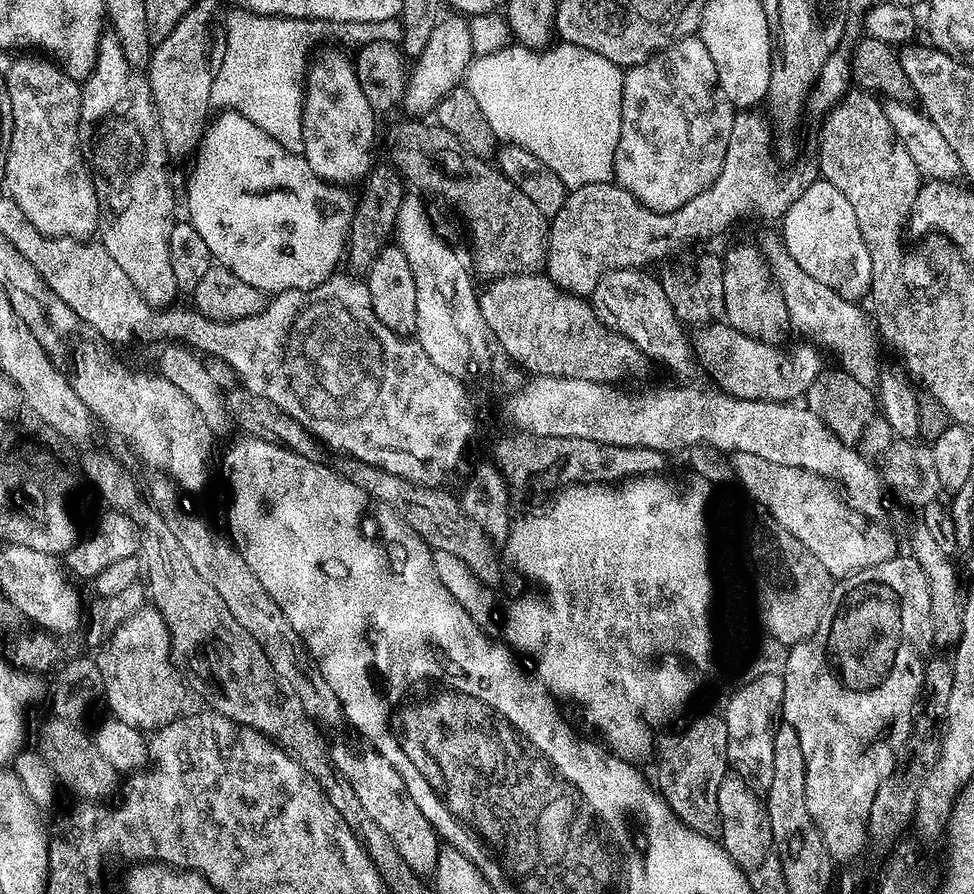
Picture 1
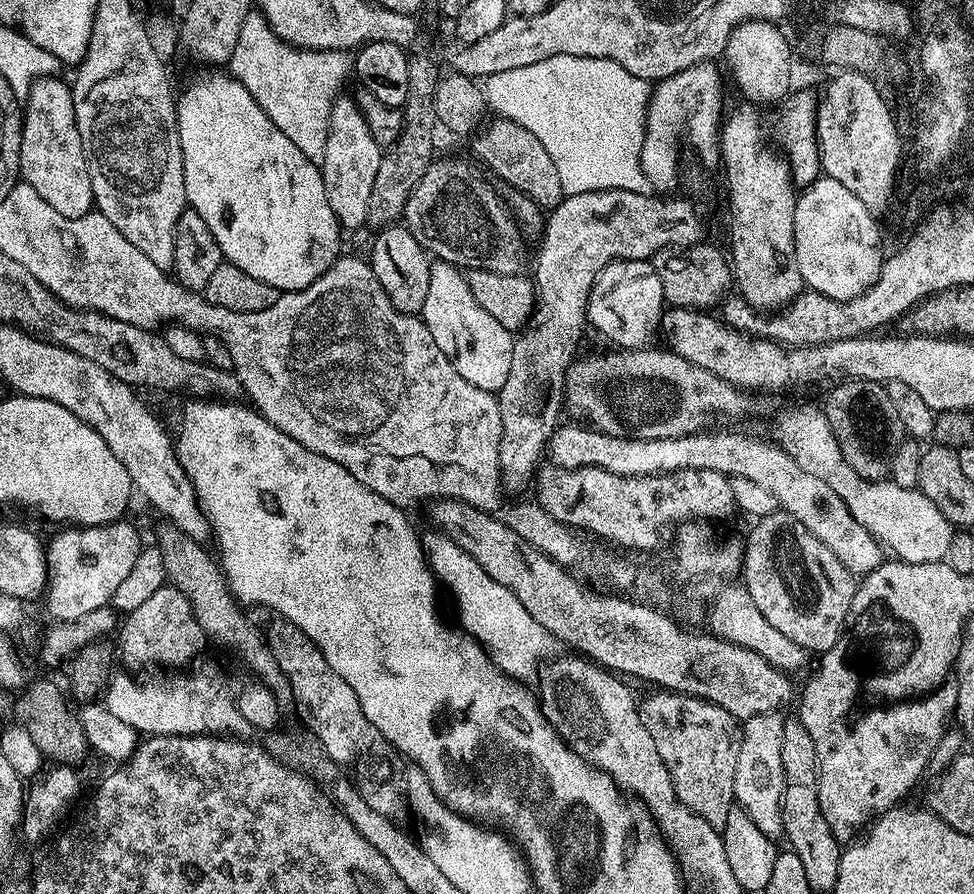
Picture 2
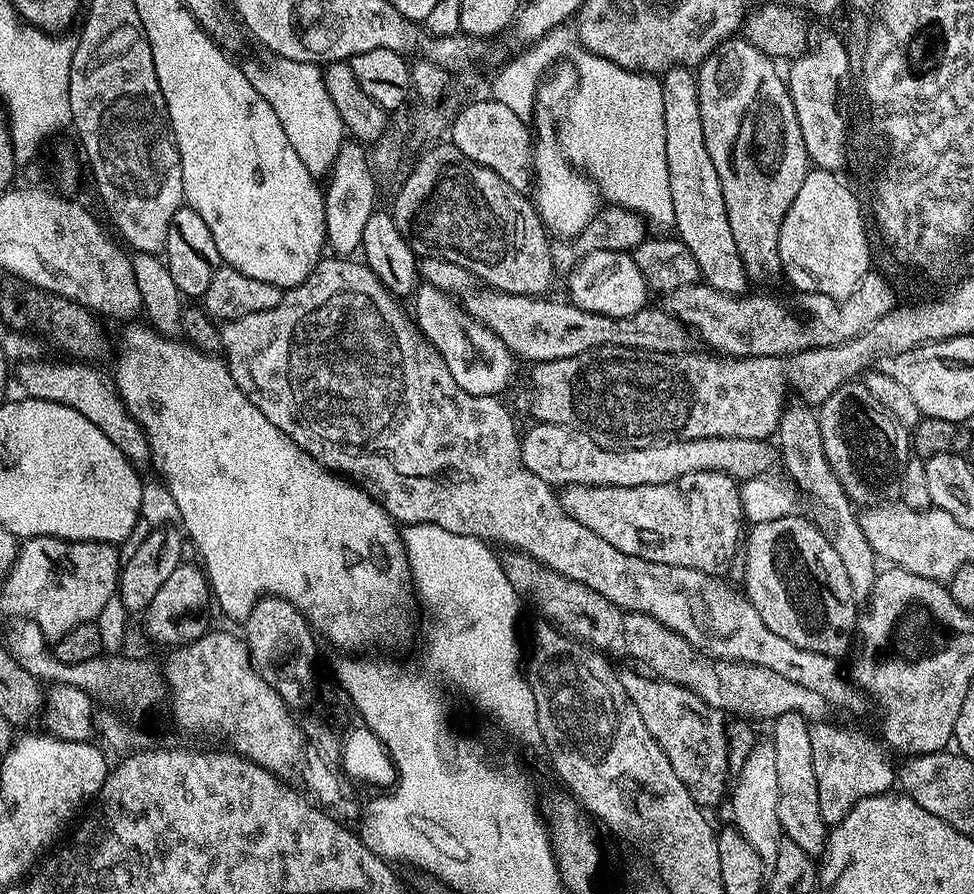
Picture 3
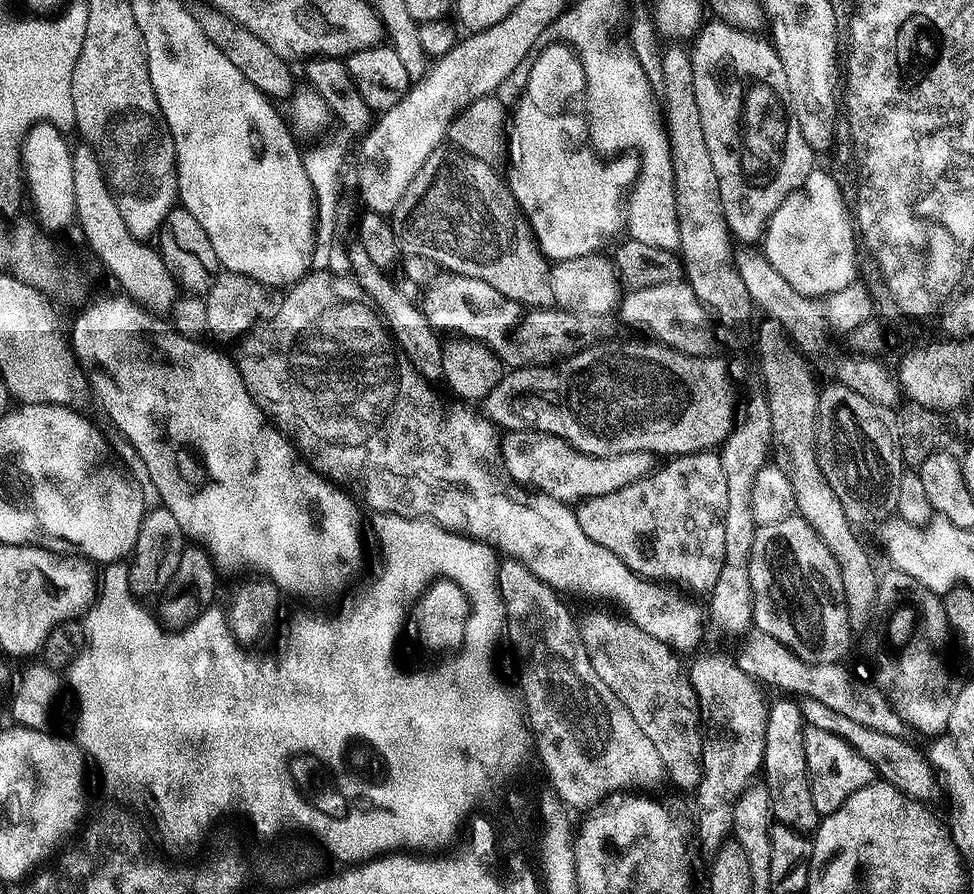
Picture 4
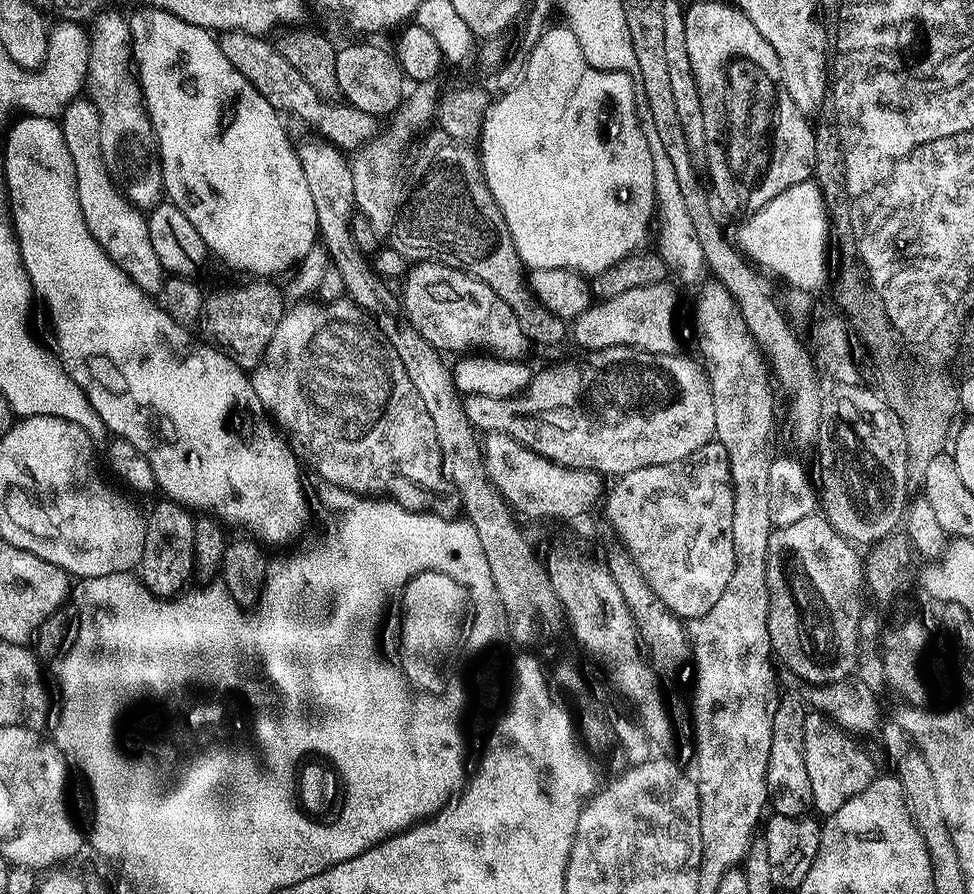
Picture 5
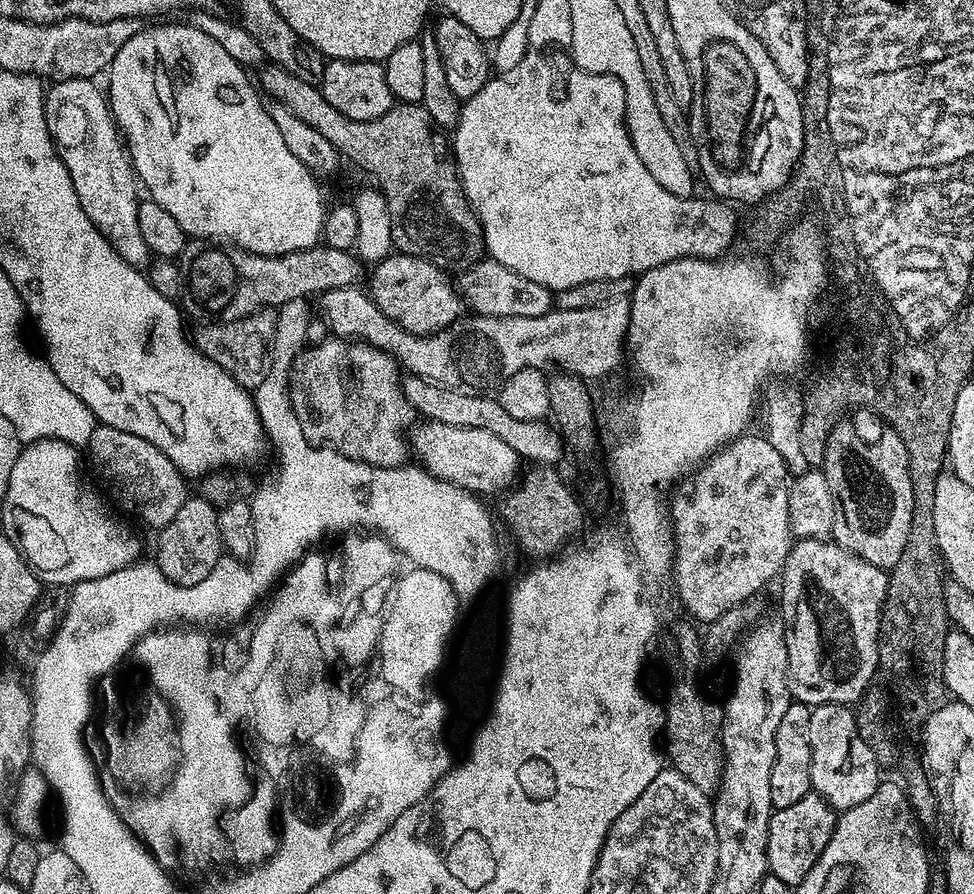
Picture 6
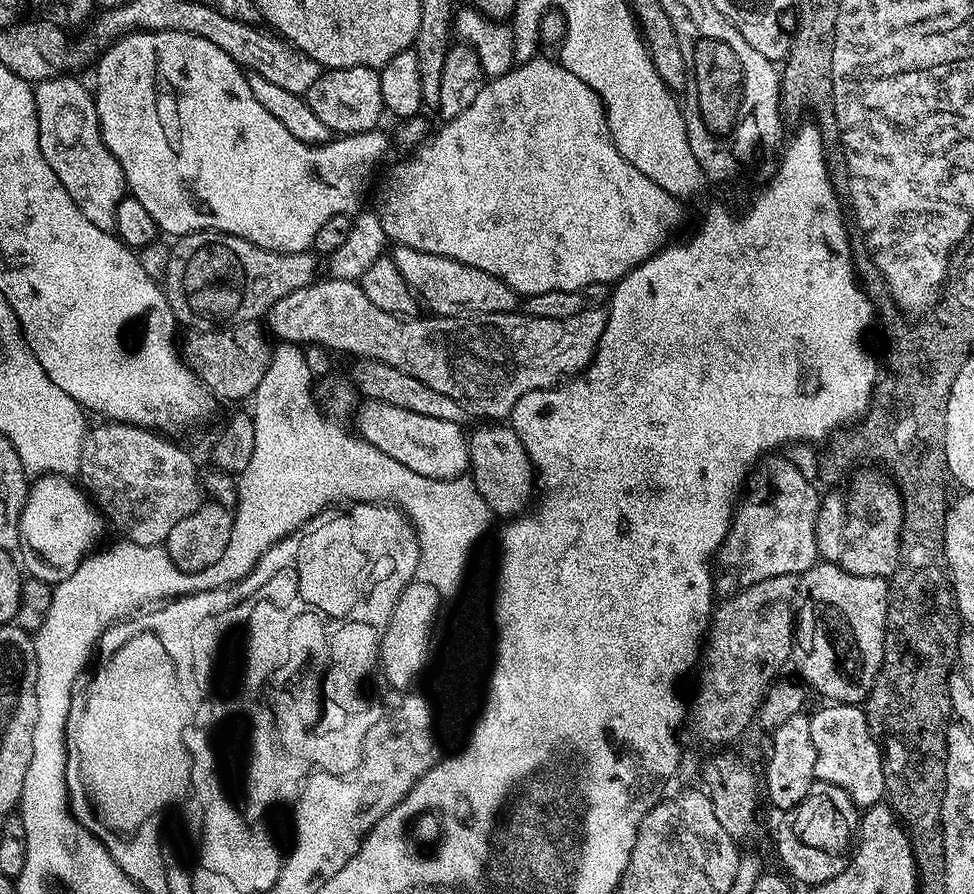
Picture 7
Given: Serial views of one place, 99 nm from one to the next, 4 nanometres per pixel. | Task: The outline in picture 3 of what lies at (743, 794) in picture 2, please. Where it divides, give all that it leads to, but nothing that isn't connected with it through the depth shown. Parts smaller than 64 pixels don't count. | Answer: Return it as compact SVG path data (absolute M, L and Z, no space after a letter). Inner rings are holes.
M758 742L750 750L746 762L735 773L734 783L730 788L730 800L732 796L732 820L731 823L758 850L758 858L766 866L771 866L778 858L778 846L785 840L782 826L778 822L778 769L774 763L774 746L770 742Z

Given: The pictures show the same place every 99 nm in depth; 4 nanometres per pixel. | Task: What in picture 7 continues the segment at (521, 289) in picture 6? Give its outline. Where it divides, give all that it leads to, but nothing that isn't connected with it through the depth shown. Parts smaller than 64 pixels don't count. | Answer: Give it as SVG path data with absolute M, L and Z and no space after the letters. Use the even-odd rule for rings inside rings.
M405 244L395 245L391 249L390 258L394 262L398 274L402 274L413 297L423 307L425 304L431 315L466 318L467 316L485 316L486 314L517 311L518 293L510 286L506 286L506 282L494 278L492 274L486 274L484 270L478 270L474 266L463 264L454 258L419 252Z

